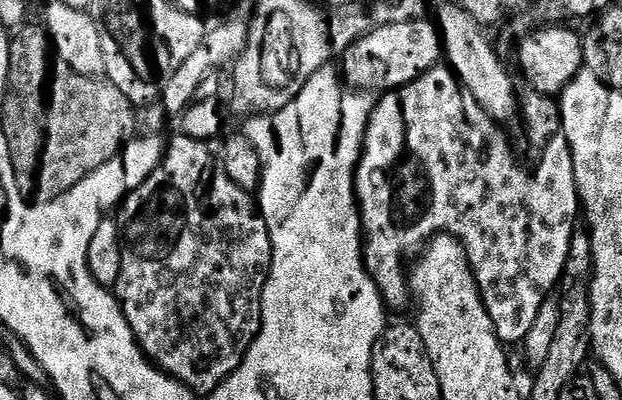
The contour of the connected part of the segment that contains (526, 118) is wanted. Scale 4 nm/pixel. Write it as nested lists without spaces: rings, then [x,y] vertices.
[[[439,66],[428,70],[420,78],[416,78],[411,84],[405,84],[404,87],[397,90],[390,90],[385,93],[386,96],[383,100],[379,99],[374,105],[374,113],[370,116],[370,125],[366,128],[366,141],[362,144],[362,157],[358,160],[358,170],[354,173],[354,192],[358,196],[358,207],[362,213],[362,255],[366,262],[366,269],[368,270],[370,276],[376,282],[376,286],[380,290],[382,295],[382,302],[386,305],[387,309],[394,310],[394,308],[402,308],[406,303],[411,303],[412,293],[410,290],[410,281],[408,279],[407,269],[402,269],[402,263],[406,260],[406,255],[409,252],[417,253],[419,249],[423,247],[427,242],[434,239],[435,236],[448,235],[455,236],[457,240],[464,246],[464,250],[468,254],[470,259],[470,265],[474,271],[474,277],[478,283],[478,288],[482,291],[482,301],[486,304],[486,309],[488,314],[492,318],[492,322],[496,326],[498,331],[498,337],[502,339],[502,343],[507,346],[513,346],[513,344],[521,345],[525,341],[528,330],[532,330],[532,325],[536,322],[536,314],[540,314],[540,306],[544,306],[544,302],[551,296],[551,294],[559,287],[560,281],[564,276],[564,266],[568,262],[568,248],[572,246],[572,234],[574,233],[575,228],[579,227],[580,224],[580,201],[578,199],[578,187],[576,186],[576,170],[574,169],[574,163],[572,162],[572,150],[570,149],[570,143],[568,138],[562,130],[562,110],[559,104],[559,101],[552,96],[546,96],[543,92],[536,92],[533,90],[527,91],[527,96],[523,95],[520,100],[520,120],[526,123],[526,136],[530,139],[530,144],[532,147],[538,151],[538,161],[534,164],[534,172],[529,172],[520,161],[514,157],[514,148],[510,145],[510,140],[506,137],[505,127],[500,126],[499,121],[493,120],[490,115],[478,104],[476,98],[472,95],[471,92],[467,92],[463,87],[462,81],[454,74],[449,67]]]

